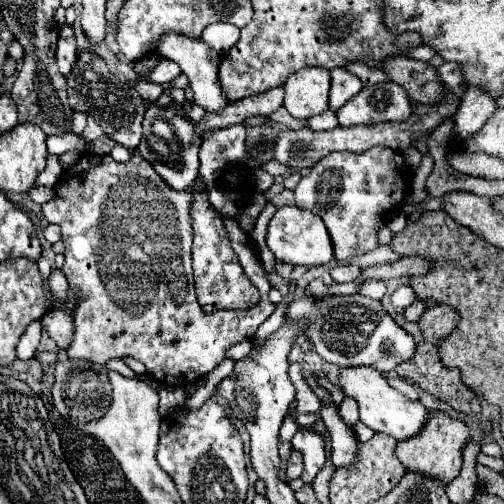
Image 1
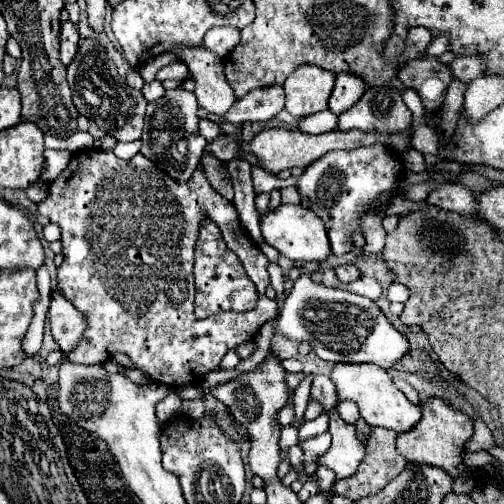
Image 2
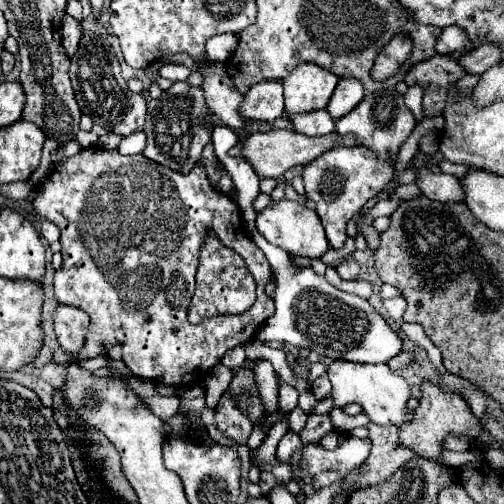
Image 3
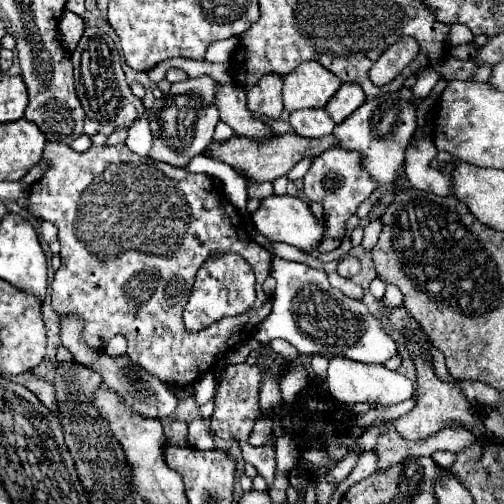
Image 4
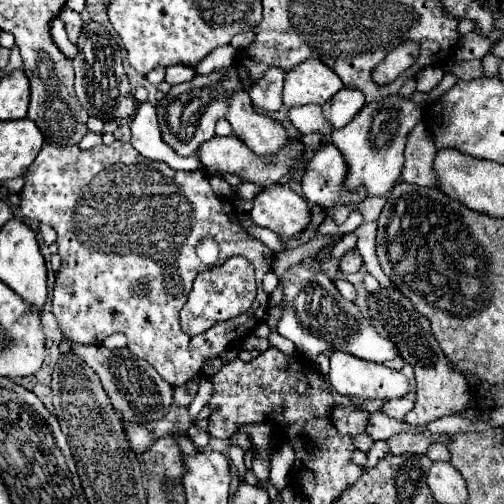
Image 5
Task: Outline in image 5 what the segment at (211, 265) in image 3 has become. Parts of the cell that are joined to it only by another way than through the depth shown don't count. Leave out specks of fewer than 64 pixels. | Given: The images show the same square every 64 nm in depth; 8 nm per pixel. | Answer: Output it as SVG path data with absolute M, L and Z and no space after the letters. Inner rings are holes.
M232 256L220 266L212 266L196 276L188 302L180 310L180 324L184 332L190 336L202 334L216 322L244 314L252 306L254 298L256 298L256 282L252 264L242 256Z

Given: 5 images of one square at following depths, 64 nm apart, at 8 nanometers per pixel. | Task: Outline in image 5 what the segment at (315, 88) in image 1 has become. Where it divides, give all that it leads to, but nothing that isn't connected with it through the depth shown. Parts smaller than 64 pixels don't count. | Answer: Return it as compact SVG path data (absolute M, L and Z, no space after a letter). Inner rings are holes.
M306 60L290 70L284 78L284 106L322 106L342 88L342 80L326 64L320 60Z

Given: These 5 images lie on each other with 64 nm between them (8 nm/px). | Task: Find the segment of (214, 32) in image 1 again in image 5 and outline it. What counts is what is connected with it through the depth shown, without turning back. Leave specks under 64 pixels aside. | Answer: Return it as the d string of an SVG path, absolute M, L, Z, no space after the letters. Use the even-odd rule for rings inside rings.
M230 44L218 46L196 66L196 70L198 70L198 74L210 74L216 68L228 68L228 66L232 66L234 56L236 56L236 48L234 46L230 46Z

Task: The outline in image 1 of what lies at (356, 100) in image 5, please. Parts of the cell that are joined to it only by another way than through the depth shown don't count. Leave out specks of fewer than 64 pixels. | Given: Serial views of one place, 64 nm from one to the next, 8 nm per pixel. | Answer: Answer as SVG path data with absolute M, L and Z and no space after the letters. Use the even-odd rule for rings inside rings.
M334 68L330 72L330 110L338 110L342 108L354 94L358 94L362 90L362 82L358 76L346 72L344 68Z

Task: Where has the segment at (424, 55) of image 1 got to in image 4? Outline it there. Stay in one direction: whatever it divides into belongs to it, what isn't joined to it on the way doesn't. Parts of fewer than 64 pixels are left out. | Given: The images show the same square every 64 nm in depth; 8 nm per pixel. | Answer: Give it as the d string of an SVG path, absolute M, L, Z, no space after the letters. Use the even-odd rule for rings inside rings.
M452 24L448 32L448 46L460 46L460 44L470 44L472 32L464 24Z

